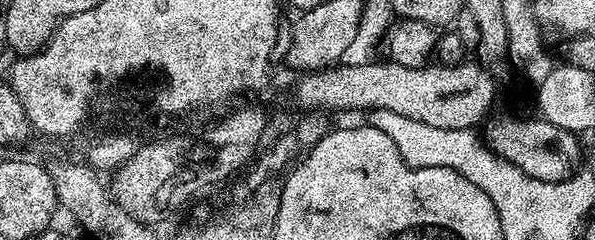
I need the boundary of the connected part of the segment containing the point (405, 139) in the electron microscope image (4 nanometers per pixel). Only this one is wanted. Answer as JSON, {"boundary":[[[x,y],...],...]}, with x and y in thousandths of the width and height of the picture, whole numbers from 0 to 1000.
{"boundary":[[[634,454],[625,479],[625,525],[635,529],[650,554],[650,571],[657,571],[657,588],[664,588],[674,667],[689,696],[755,696],[792,754],[802,746],[802,729],[815,729],[815,696],[829,679],[829,633],[815,608],[800,542],[741,538],[731,521],[714,521],[711,504],[691,504],[691,488],[677,488],[662,463]]]}

